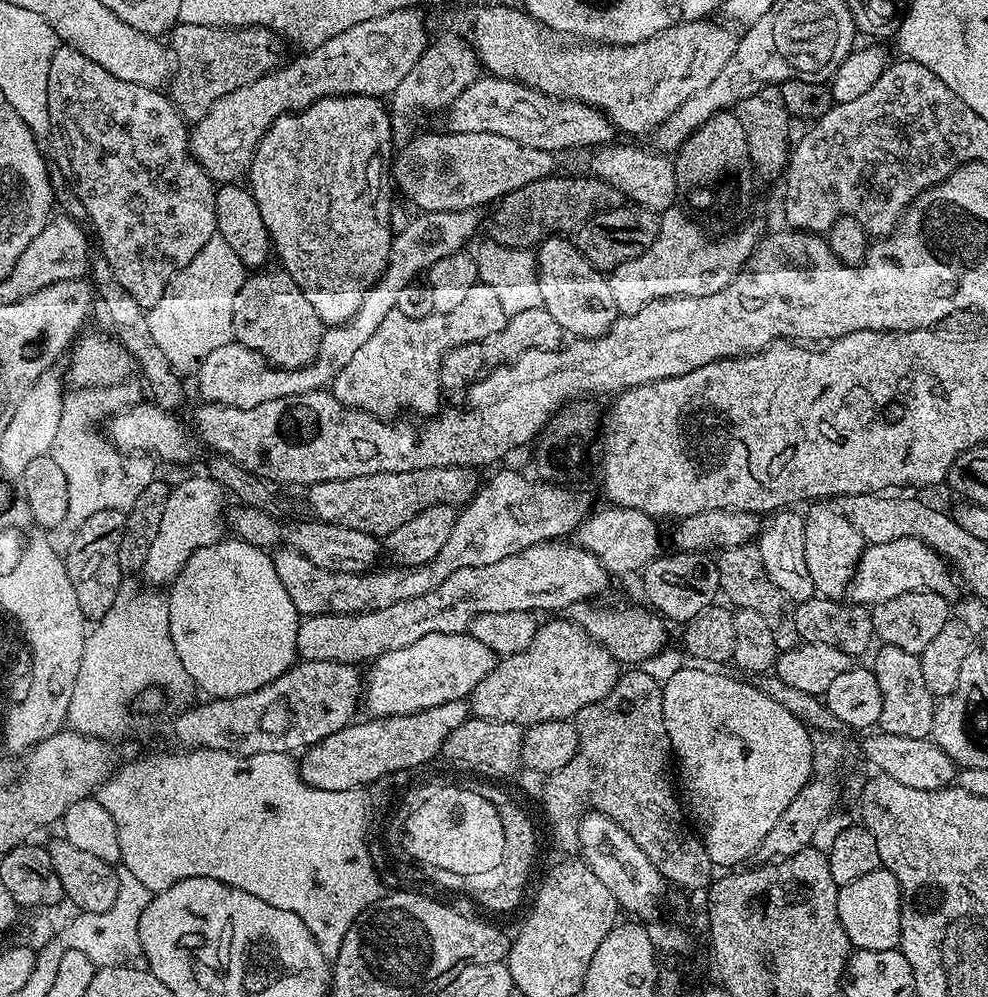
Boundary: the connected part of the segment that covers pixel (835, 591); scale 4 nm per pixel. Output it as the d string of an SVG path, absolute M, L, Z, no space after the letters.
M824 502L811 505L809 512L803 513L804 529L806 530L806 567L810 570L817 593L825 600L840 600L846 589L851 585L852 574L856 570L856 563L864 552L866 541L842 514Z

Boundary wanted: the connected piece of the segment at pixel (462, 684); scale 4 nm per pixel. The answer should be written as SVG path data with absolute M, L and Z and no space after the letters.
M455 632L454 634L428 634L426 638L418 638L418 642L413 642L411 646L402 646L402 650L390 650L386 654L376 657L371 661L369 672L366 672L366 687L362 692L362 704L366 709L367 715L372 718L383 718L386 716L405 716L406 714L414 714L421 712L432 706L442 706L442 702L454 702L455 700L463 700L471 697L474 686L478 686L478 682L482 682L482 678L486 678L486 674L490 674L494 670L494 666L498 662L496 653L490 650L490 646L482 646L482 642L478 642L478 638L474 638L468 632Z

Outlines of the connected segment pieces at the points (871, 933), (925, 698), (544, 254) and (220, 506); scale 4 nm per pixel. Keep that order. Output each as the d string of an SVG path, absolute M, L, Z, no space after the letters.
M886 867L870 870L862 878L849 884L839 885L838 894L838 918L842 922L842 930L846 930L848 943L856 950L890 950L899 949L900 946L900 887L898 878L890 874Z
M883 645L881 652L870 661L874 678L878 678L878 690L882 690L882 714L879 731L886 734L902 734L902 738L929 739L934 726L937 701L926 690L919 655L910 650L898 650L898 646Z
M567 235L549 236L534 253L542 306L564 333L572 338L593 340L612 329L618 313L608 277L580 253Z
M201 479L184 480L168 493L166 510L162 513L162 526L158 526L158 534L150 545L150 554L146 554L146 562L142 569L142 576L152 583L149 585L171 585L184 563L199 548L208 548L225 539L226 503L224 504L224 498L226 498L226 492L212 479Z

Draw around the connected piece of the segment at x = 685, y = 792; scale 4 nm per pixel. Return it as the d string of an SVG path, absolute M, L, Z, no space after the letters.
M682 667L662 684L662 714L678 769L678 792L687 811L696 815L695 827L713 865L740 866L747 856L755 853L762 838L774 830L774 822L790 806L794 794L813 779L813 733L790 710L767 697L747 679L735 680L732 676L723 676L720 670L692 667L696 668Z

